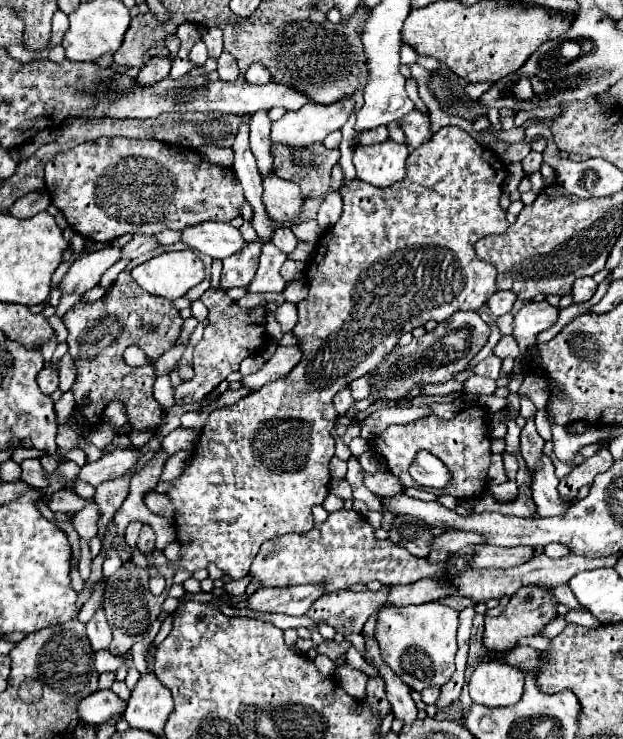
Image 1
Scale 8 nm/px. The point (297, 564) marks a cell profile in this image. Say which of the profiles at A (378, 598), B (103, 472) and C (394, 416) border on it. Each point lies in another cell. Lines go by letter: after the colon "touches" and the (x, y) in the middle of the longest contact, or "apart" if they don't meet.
A: touches (336, 590)
B: apart
C: apart

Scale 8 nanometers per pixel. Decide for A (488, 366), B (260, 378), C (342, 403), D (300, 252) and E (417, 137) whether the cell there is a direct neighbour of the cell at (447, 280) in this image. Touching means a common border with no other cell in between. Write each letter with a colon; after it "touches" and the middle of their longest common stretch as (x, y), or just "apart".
A: apart
B: touches (285, 375)
C: touches (333, 401)
D: touches (312, 253)
E: touches (423, 143)

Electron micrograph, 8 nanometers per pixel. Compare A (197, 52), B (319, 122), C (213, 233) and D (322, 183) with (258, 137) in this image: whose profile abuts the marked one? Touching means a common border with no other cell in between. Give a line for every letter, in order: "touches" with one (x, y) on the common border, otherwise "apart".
A: apart
B: touches (270, 132)
C: apart
D: touches (272, 157)

